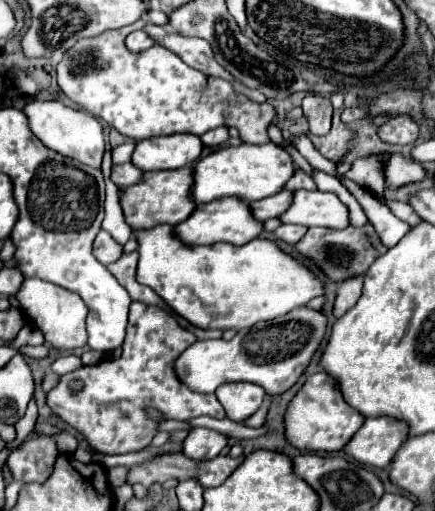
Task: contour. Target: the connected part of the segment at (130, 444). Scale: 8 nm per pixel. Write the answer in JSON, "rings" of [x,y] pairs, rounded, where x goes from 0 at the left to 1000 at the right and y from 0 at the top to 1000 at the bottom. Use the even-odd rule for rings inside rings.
{"rings":[[[306,589],[297,601],[283,669],[287,683],[278,699],[209,718],[182,718],[177,726],[145,734],[136,753],[108,769],[108,793],[154,832],[177,840],[218,883],[246,890],[283,890],[343,875],[366,824],[347,820],[338,800],[356,800],[375,820],[402,824],[434,824],[457,812],[517,820],[517,800],[490,769],[471,773],[439,765],[402,730],[407,699],[448,667],[453,659],[421,644],[384,609]],[[168,746],[186,746],[191,757],[163,765],[159,753]]]}

